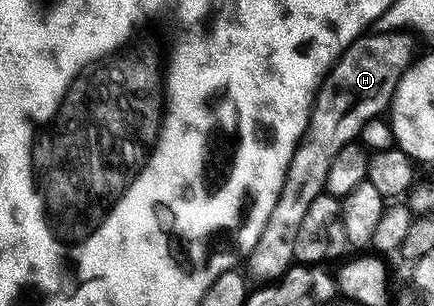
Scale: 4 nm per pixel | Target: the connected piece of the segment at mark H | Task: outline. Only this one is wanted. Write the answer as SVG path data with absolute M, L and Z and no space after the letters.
M407 30L368 31L339 55L323 77L323 83L315 93L307 129L285 170L281 194L277 194L277 202L269 213L269 222L265 222L265 230L261 230L261 238L257 238L257 246L253 246L245 260L245 264L251 267L250 275L255 275L256 281L273 281L285 275L296 263L293 245L297 243L297 230L309 205L324 195L333 158L337 158L341 146L352 143L358 137L367 120L382 117L388 111L397 82L401 82L405 70L416 59L415 40L411 36L414 35Z

